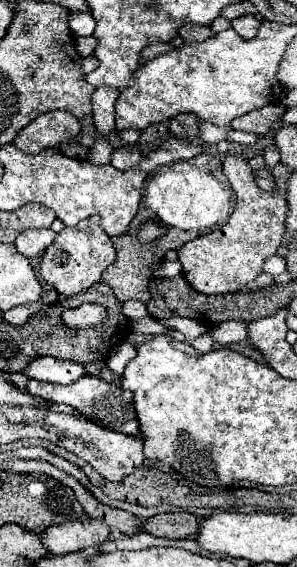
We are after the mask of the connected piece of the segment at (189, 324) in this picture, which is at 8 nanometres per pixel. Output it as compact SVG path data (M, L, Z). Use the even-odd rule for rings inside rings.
M171 316L167 320L159 320L163 326L171 328L171 330L179 330L181 334L185 334L185 338L189 340L195 340L197 336L205 334L207 332L207 326L201 326L199 322L195 320L187 320L187 318L177 318L177 316Z

